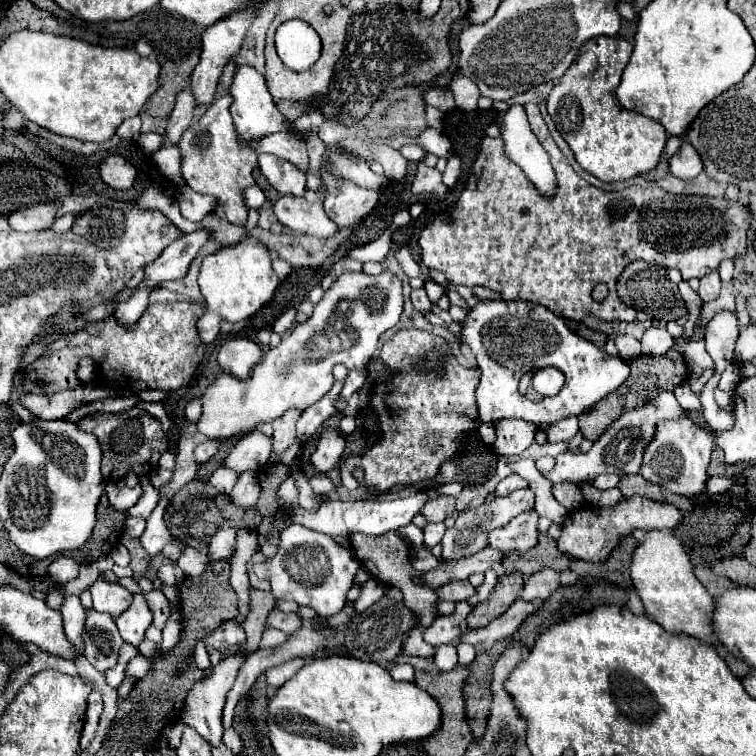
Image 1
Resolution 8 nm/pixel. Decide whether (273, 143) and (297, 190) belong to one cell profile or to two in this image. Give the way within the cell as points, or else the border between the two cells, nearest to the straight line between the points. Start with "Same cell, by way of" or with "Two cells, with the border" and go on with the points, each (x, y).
Two cells, with the border (261, 151), (263, 153), (274, 154), (274, 156), (289, 160), (290, 162), (292, 162), (292, 164), (295, 164), (302, 172), (307, 173)

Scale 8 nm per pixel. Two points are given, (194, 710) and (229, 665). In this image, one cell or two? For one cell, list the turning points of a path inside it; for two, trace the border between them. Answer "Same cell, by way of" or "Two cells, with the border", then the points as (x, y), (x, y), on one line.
Same cell, by way of (207, 710)

